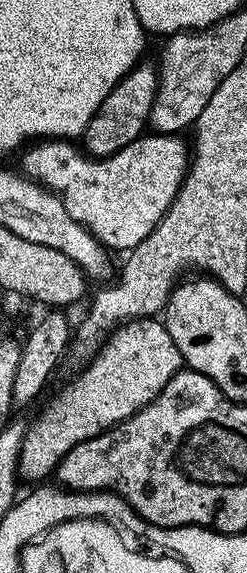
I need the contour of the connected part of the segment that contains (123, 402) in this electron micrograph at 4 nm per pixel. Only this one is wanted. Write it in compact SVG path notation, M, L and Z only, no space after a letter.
M146 317L144 319L131 319L128 323L122 323L108 333L107 338L96 348L93 360L46 405L41 411L41 416L29 423L25 439L22 441L22 451L18 457L18 476L22 480L30 479L33 485L54 474L57 466L83 441L87 441L96 435L102 435L105 431L110 431L117 423L122 423L124 419L143 409L171 381L175 372L182 370L183 360L179 353L179 345L171 341L171 333L167 333L164 322L157 317Z

